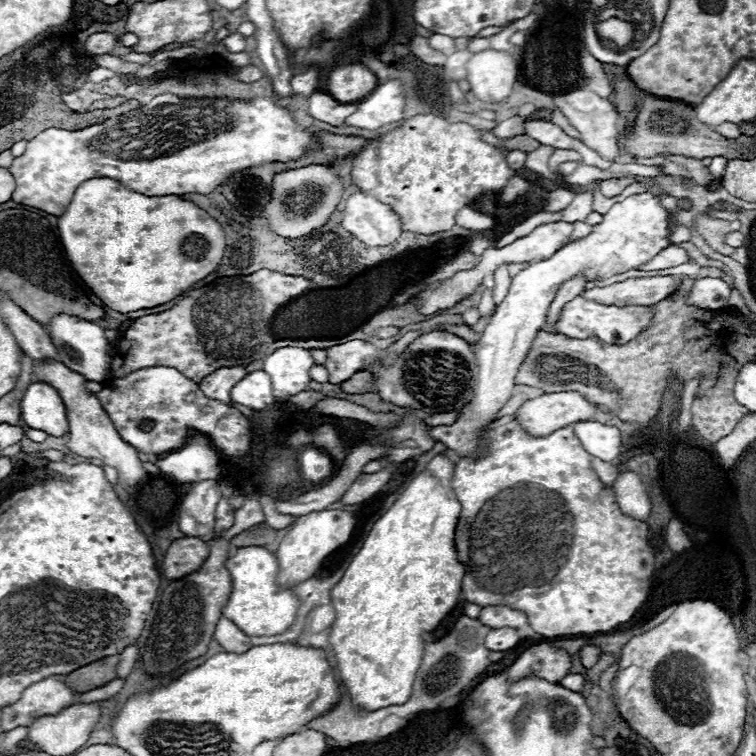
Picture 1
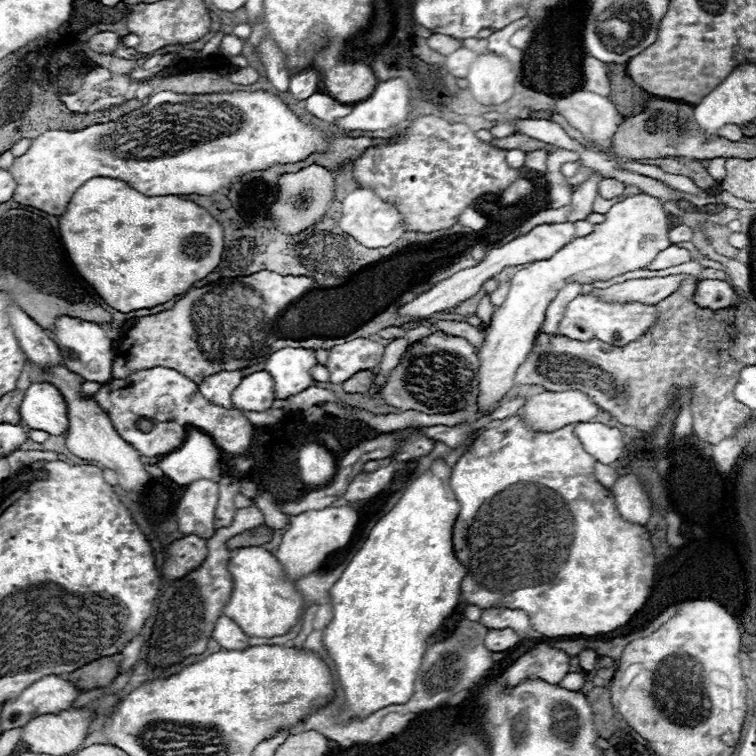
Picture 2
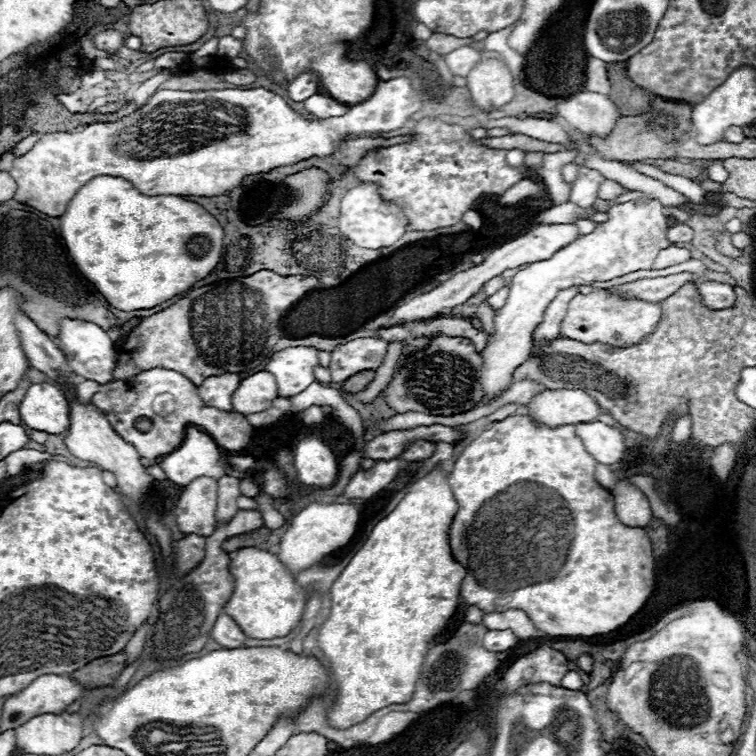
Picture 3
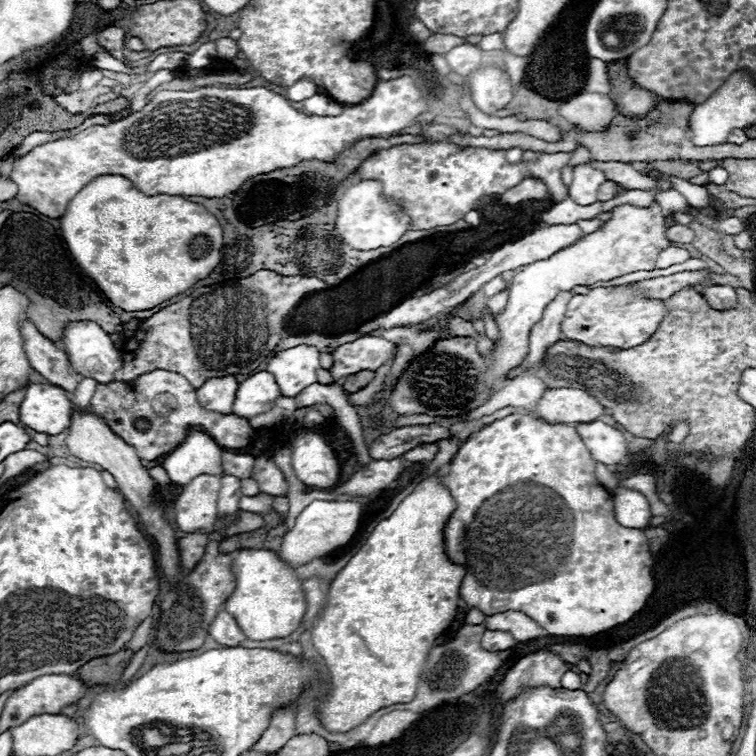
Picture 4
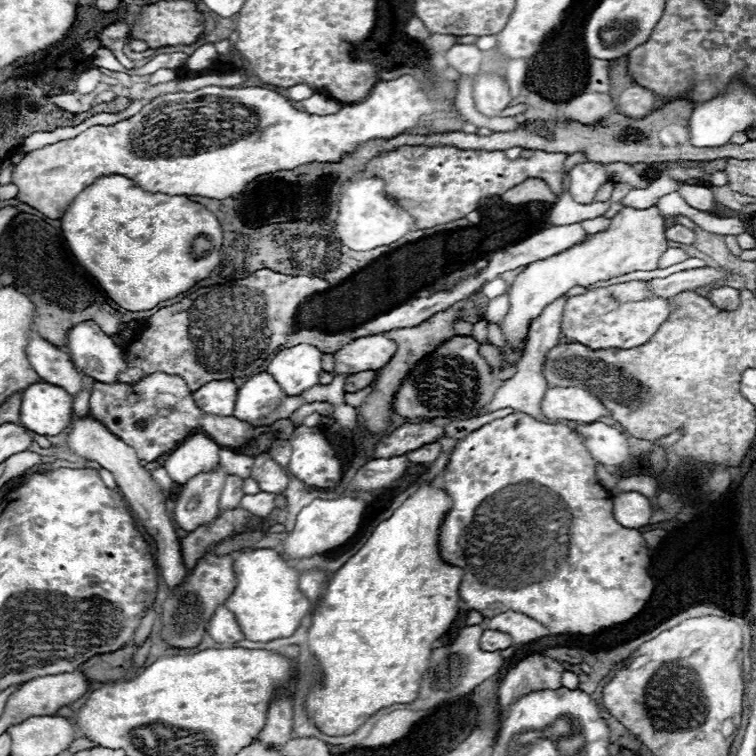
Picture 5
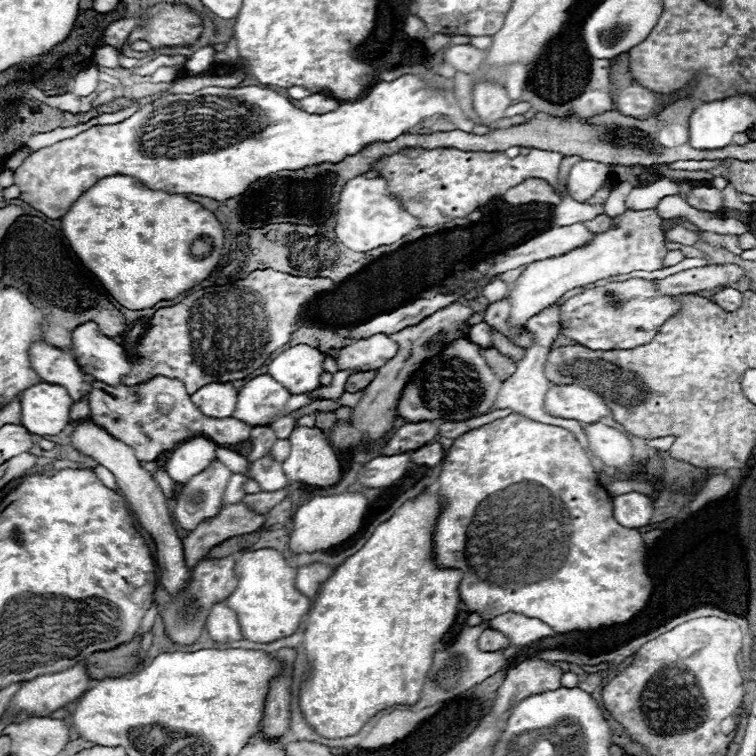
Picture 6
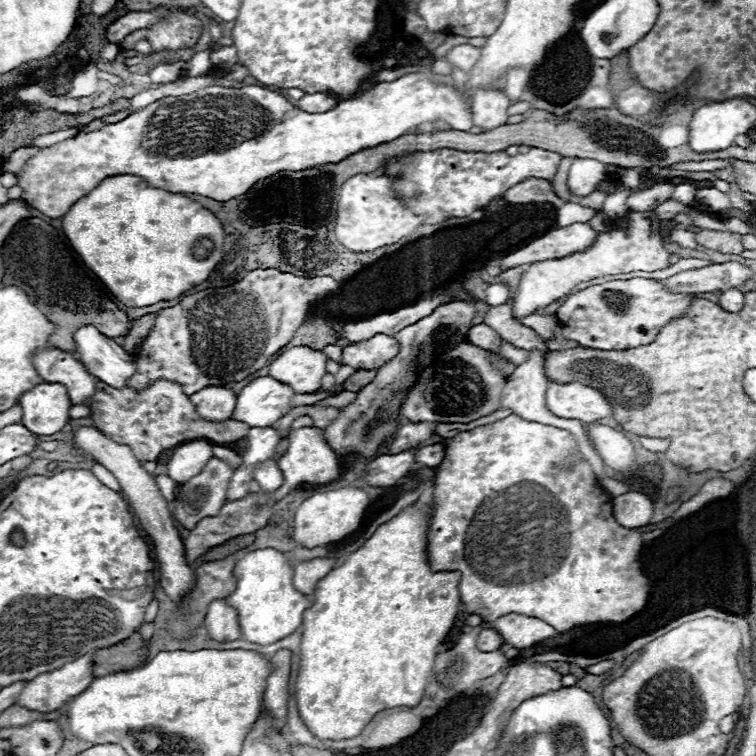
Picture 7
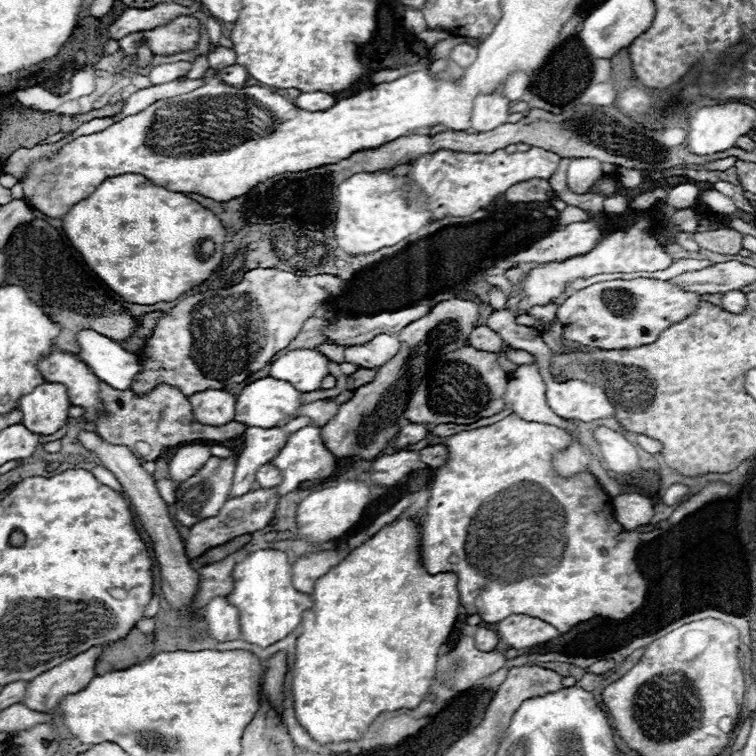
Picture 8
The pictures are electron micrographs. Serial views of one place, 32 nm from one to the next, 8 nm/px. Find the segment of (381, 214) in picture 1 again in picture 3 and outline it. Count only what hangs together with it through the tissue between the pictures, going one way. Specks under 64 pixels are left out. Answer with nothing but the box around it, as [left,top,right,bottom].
[338,184,406,248]

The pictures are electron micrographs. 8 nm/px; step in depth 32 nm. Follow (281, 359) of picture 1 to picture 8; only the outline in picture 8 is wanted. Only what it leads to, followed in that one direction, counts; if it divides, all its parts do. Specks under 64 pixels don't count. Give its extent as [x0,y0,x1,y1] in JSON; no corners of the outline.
[270,348,328,392]

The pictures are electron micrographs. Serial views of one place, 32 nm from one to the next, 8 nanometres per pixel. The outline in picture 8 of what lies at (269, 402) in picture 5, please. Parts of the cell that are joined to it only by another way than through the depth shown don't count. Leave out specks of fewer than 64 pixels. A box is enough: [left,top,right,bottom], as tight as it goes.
[234,376,304,428]

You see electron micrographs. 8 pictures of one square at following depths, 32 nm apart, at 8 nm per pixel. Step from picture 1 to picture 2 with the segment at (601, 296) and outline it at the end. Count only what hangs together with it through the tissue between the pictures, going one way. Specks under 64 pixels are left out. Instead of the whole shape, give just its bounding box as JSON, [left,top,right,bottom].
[590,274,686,304]

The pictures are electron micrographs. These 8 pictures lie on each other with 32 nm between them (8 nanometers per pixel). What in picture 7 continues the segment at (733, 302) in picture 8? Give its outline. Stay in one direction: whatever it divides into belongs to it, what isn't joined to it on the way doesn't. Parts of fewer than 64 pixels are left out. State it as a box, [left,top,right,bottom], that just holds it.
[718,288,744,312]

